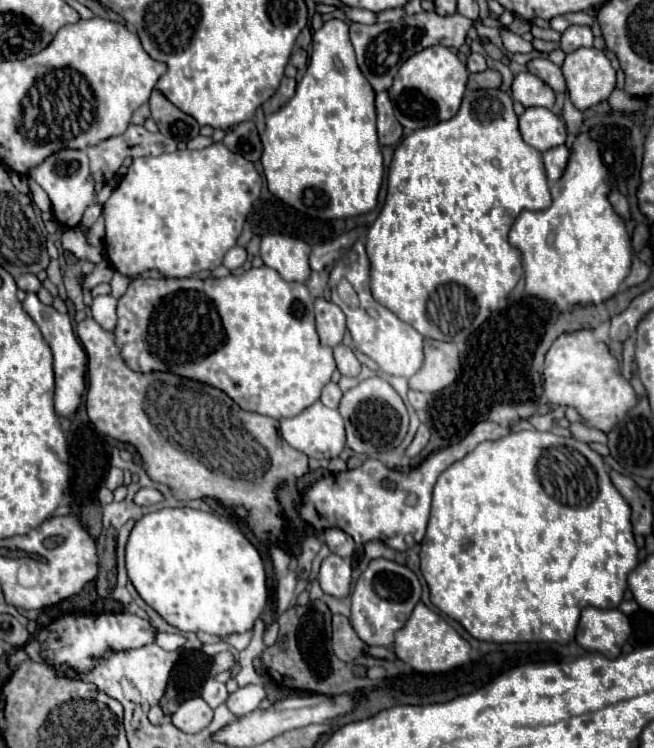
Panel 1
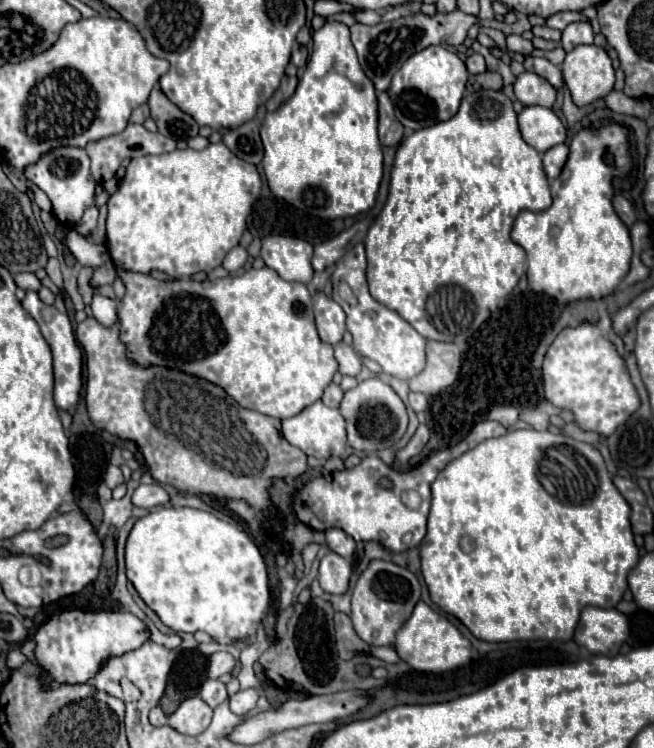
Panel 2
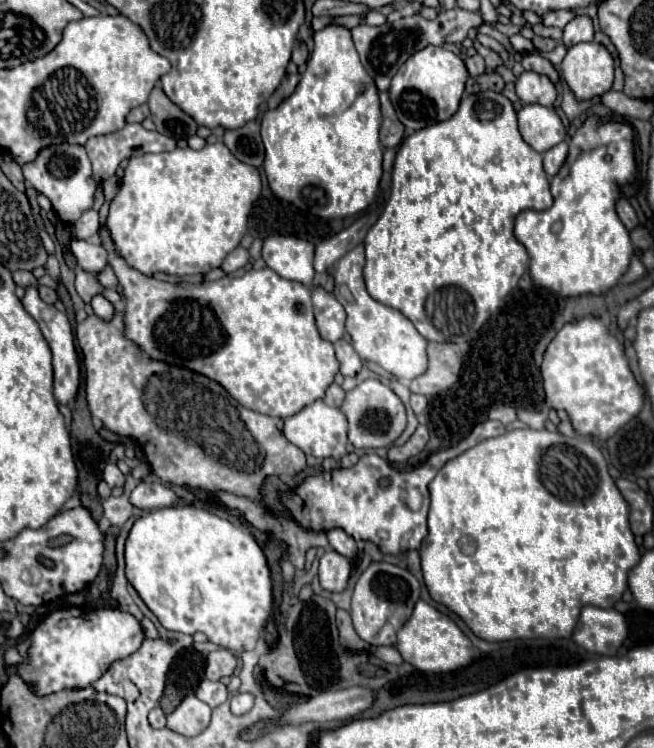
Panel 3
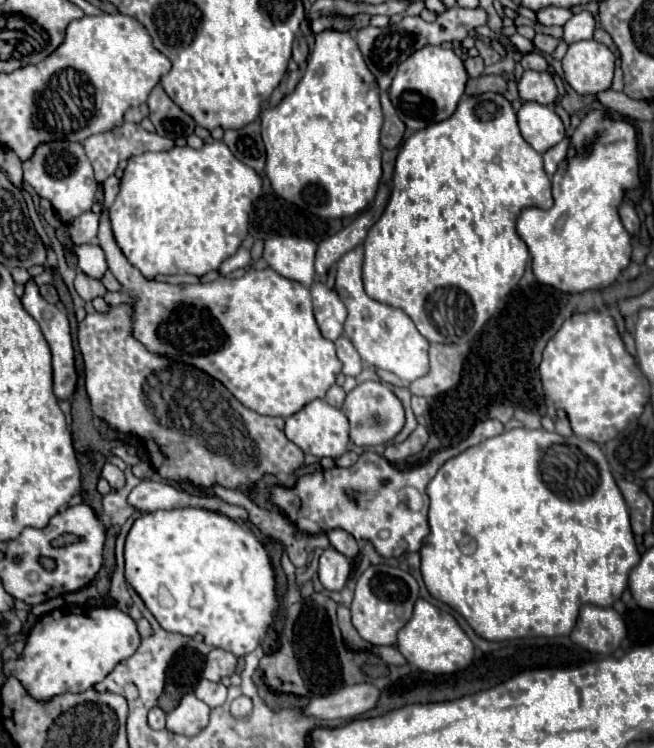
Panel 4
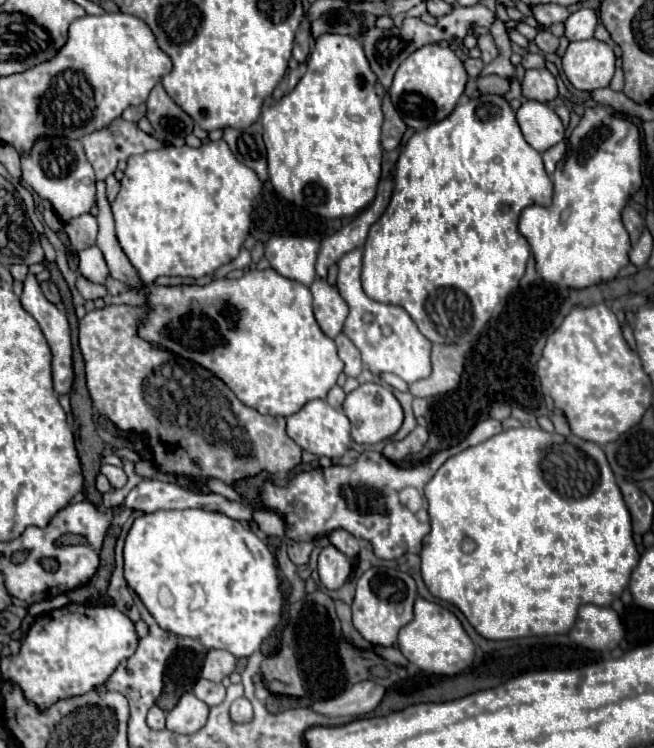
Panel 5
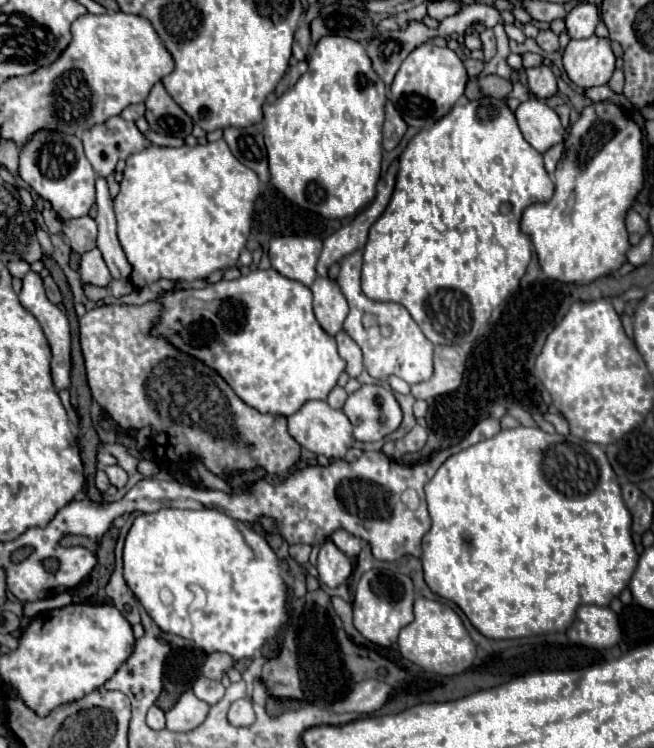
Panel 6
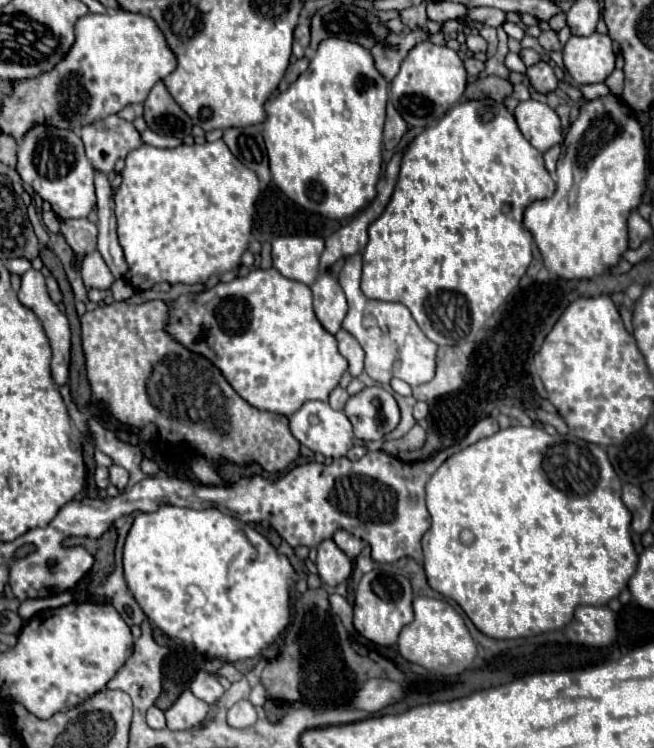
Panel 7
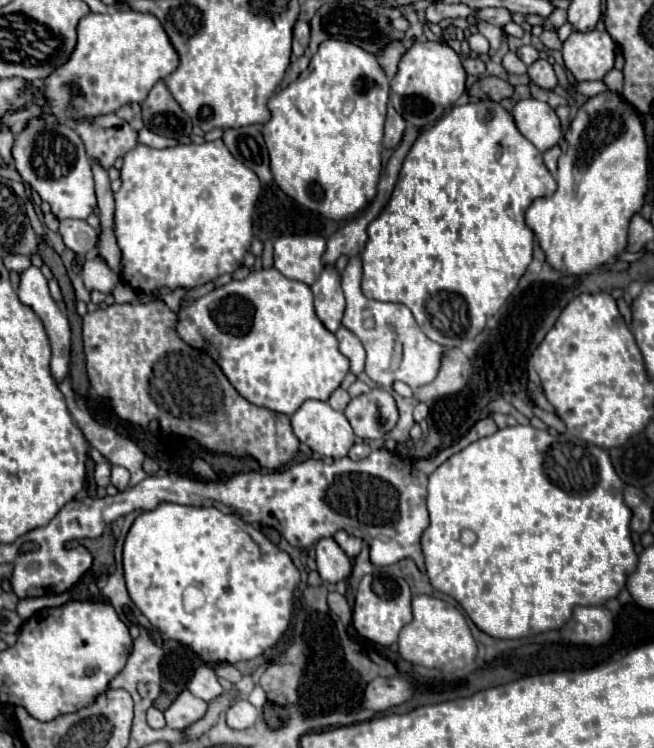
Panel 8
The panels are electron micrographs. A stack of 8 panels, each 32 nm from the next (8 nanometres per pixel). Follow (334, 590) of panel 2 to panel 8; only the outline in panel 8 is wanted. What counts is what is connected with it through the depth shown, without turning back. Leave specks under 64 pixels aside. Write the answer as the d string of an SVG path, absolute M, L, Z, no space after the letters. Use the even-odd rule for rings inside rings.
M320 538L316 542L316 566L322 580L330 584L346 580L352 570L348 556L334 538Z

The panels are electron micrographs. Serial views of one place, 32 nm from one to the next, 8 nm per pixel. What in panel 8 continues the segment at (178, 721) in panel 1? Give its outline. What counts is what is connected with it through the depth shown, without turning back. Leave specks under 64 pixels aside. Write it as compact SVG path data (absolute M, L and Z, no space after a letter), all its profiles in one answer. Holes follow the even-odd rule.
M182 690L178 698L170 704L170 708L164 712L166 726L174 730L184 730L196 720L200 720L206 712L206 702L192 696L188 690Z

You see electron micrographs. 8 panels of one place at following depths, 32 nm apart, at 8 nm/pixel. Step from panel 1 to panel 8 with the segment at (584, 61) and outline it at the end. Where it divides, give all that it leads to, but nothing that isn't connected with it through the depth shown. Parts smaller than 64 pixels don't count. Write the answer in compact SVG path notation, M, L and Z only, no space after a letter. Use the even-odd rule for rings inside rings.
M574 30L562 46L566 68L572 76L582 80L602 80L614 68L614 40L608 32Z

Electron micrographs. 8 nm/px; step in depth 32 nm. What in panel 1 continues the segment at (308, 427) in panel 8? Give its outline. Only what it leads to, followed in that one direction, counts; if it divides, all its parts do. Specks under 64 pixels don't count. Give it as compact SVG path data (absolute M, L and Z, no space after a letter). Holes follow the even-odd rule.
M320 400L314 402L312 406L308 406L298 416L288 418L288 420L280 420L280 432L282 432L282 438L292 448L304 452L310 458L318 458L318 460L330 460L334 456L340 456L340 452L346 446L344 420L342 420L340 412L338 410L332 410L332 408L326 408Z

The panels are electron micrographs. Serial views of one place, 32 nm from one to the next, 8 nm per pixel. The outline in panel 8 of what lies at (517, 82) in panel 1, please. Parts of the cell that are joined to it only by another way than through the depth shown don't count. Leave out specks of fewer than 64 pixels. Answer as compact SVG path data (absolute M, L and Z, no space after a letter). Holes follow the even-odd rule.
M542 58L536 60L532 66L528 66L528 76L532 78L534 84L538 84L540 88L546 88L546 90L552 90L558 84L552 64Z

